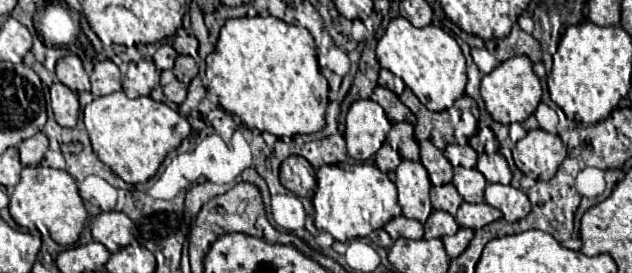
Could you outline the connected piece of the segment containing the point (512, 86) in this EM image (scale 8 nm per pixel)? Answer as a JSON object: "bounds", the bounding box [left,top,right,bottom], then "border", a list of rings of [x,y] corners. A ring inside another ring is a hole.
{"bounds":[480,56,542,124],"border":[[[514,56],[502,62],[498,68],[494,68],[490,74],[482,78],[480,94],[484,98],[488,114],[500,122],[500,124],[512,124],[512,122],[524,122],[528,116],[534,114],[536,106],[540,104],[542,86],[538,76],[532,70],[532,62],[526,56]]]}

